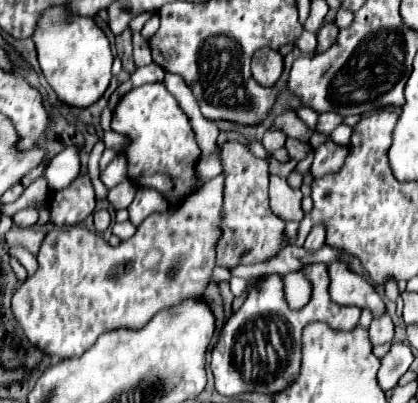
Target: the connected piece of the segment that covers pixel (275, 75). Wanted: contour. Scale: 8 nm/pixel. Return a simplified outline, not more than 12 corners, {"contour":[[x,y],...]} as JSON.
{"contour":[[273,49],[253,55],[251,71],[259,85],[271,87],[283,73],[283,55]]}

